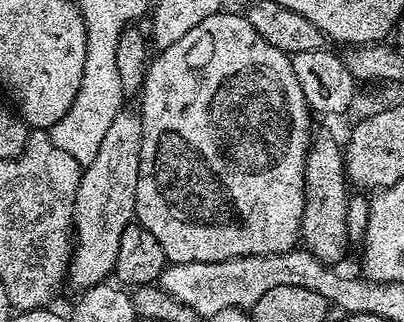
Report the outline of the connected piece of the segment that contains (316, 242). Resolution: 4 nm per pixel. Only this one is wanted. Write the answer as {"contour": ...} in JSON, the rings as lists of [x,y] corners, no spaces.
{"contour":[[[315,133],[312,138],[312,149],[306,160],[306,195],[300,238],[305,250],[325,266],[337,267],[338,261],[352,247],[346,217],[351,195],[343,147],[340,142],[338,146],[337,140],[332,135]]]}

